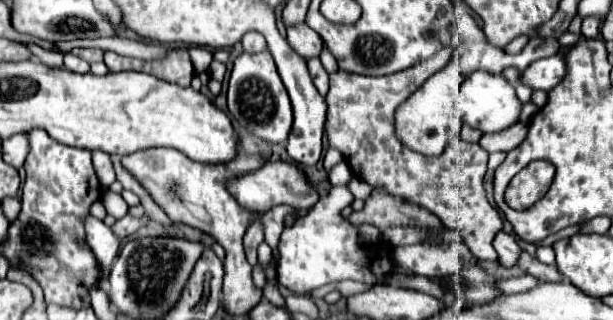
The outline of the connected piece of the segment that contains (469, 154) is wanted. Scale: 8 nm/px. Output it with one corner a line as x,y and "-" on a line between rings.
446,47
428,61
384,77
350,75
336,71
330,75
330,91
326,95
326,133
330,147
338,149
344,155
348,167
356,177
374,189
384,189
392,197
428,209
448,229
462,233
474,257
484,261
498,261
492,239
502,229
502,219
498,211
488,203
486,189
482,185
488,151
484,151
478,143
468,143
462,137
456,137
446,145
442,155
430,157
410,149
396,135
396,109
432,73
442,69
450,57
452,49

